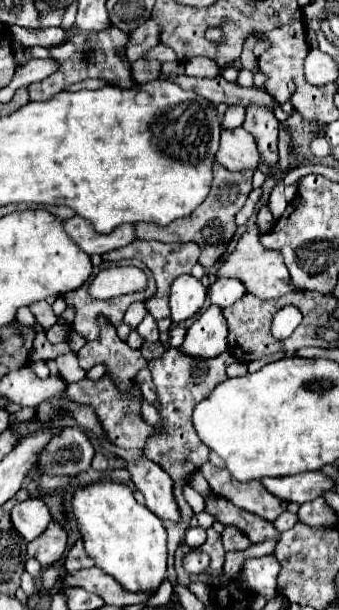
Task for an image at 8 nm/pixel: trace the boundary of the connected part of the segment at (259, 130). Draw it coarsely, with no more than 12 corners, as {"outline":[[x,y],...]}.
{"outline":[[267,106],[247,108],[253,134],[267,168],[277,166],[279,120]]}

